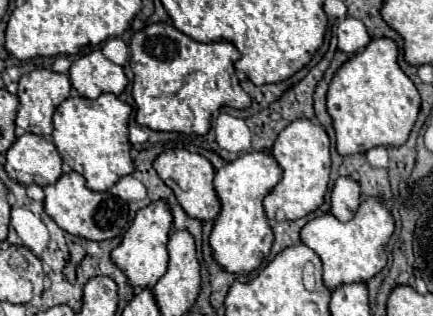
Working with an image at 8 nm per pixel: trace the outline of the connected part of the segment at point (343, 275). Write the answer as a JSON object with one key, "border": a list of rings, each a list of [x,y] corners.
{"border":[[[380,195],[362,199],[354,217],[346,223],[338,221],[332,213],[314,217],[300,231],[302,243],[314,249],[324,263],[324,283],[328,289],[336,289],[344,283],[368,281],[386,265],[386,243],[394,233],[394,217]]]}

